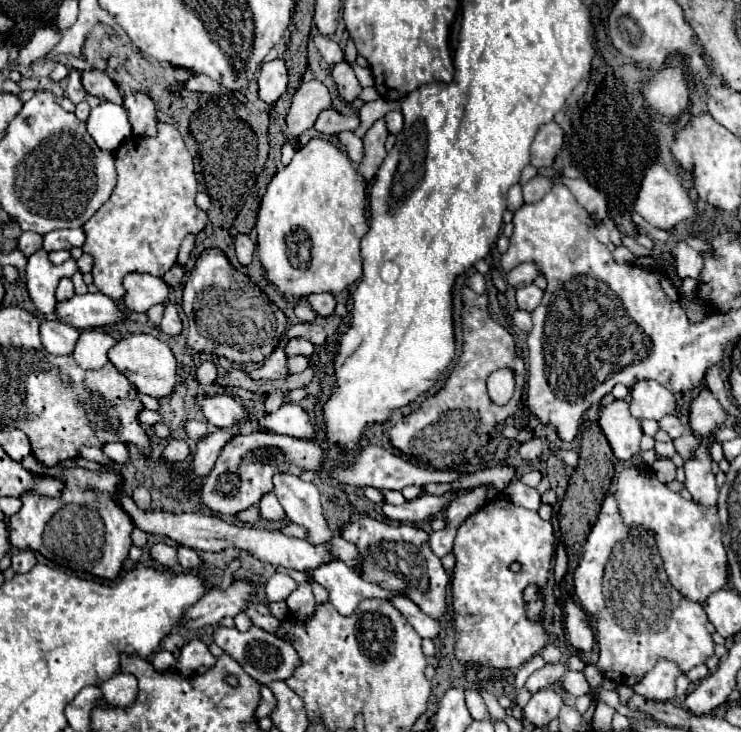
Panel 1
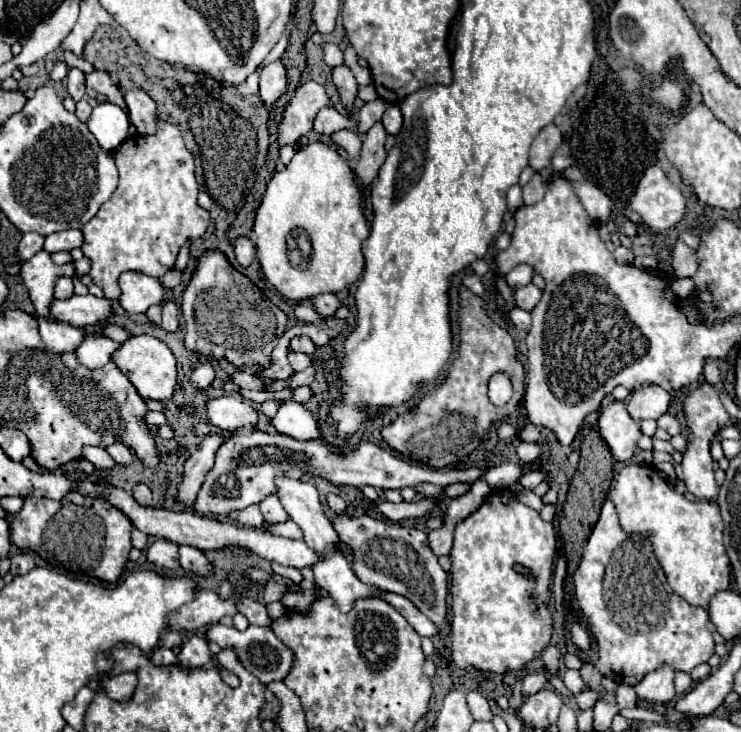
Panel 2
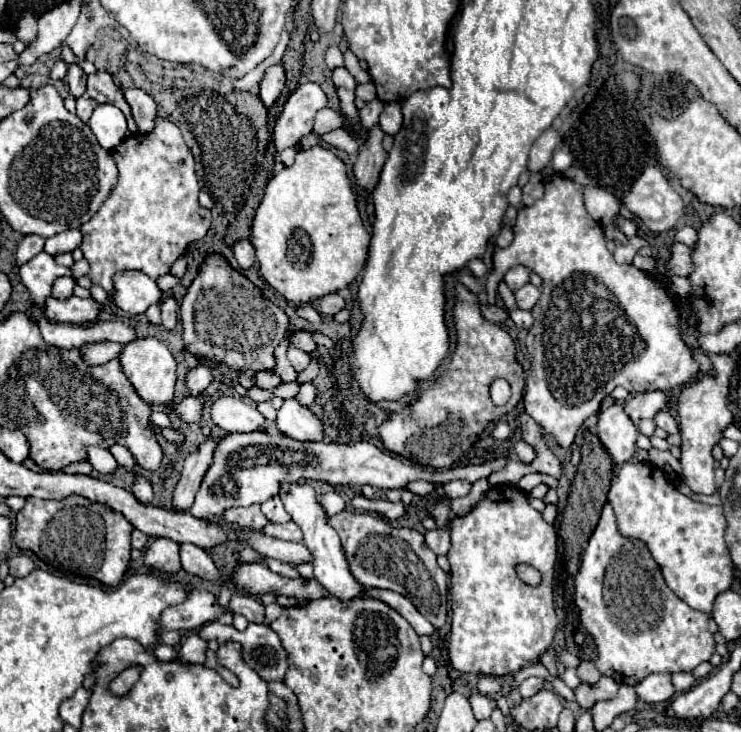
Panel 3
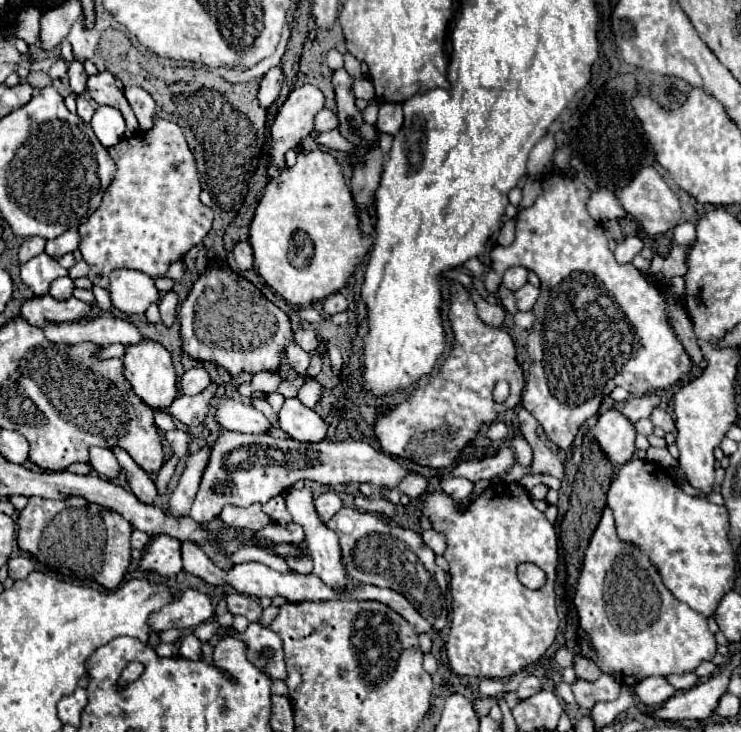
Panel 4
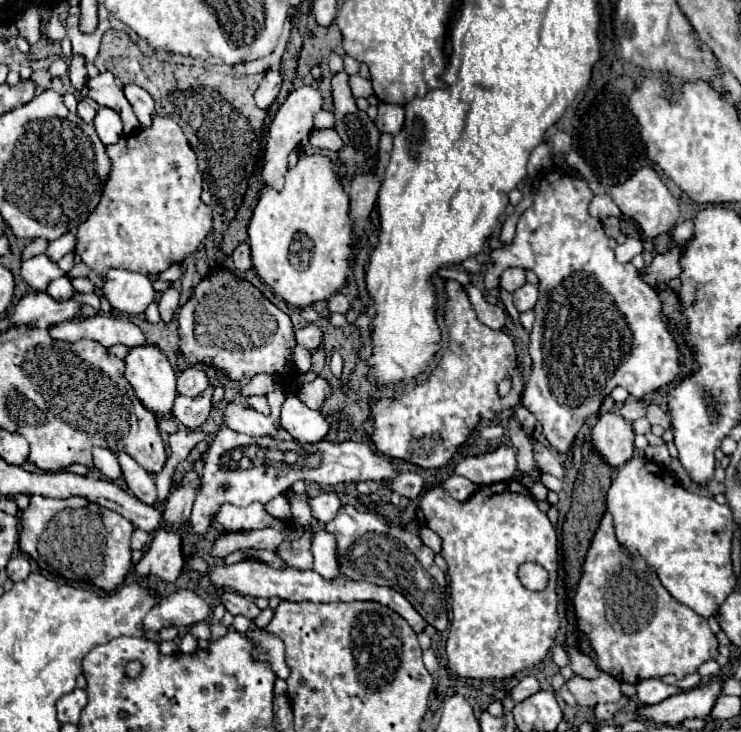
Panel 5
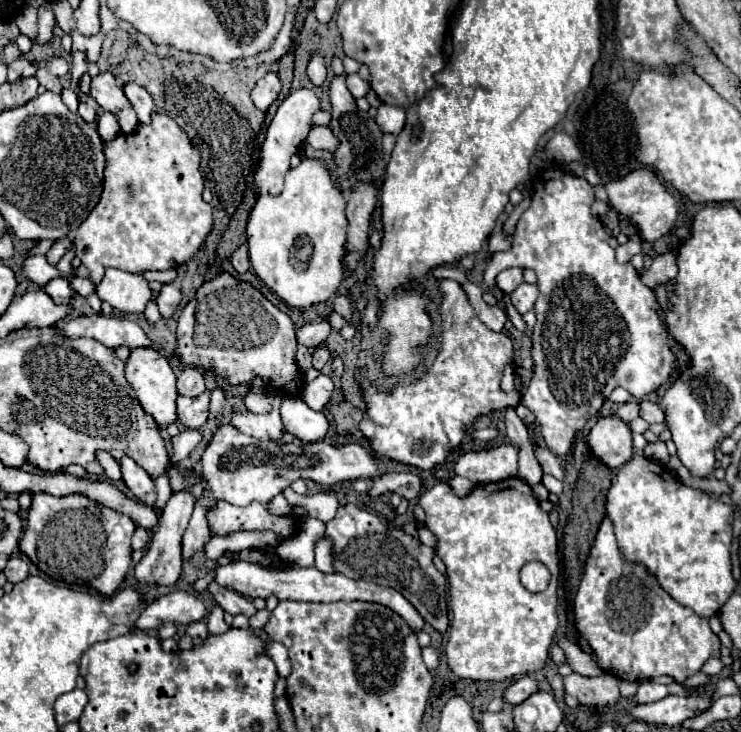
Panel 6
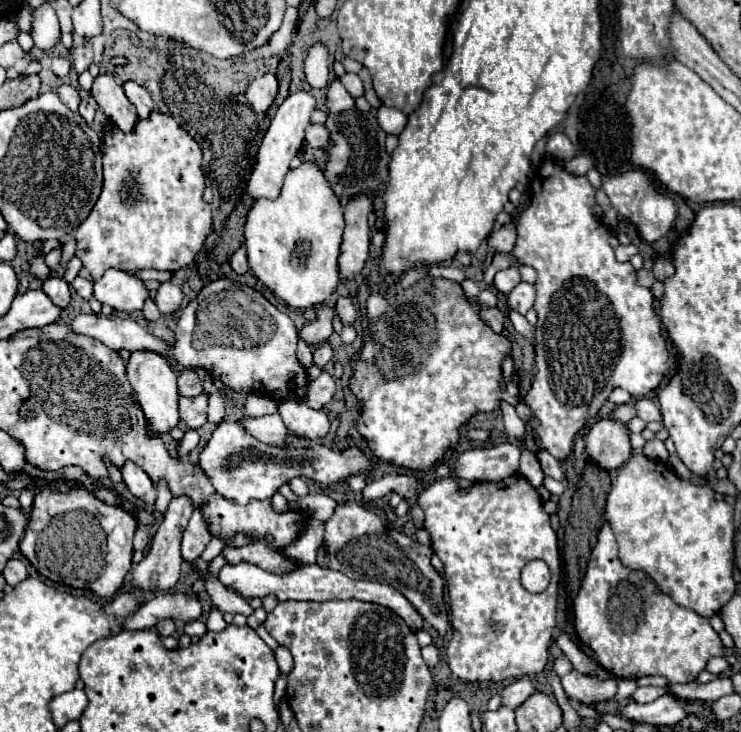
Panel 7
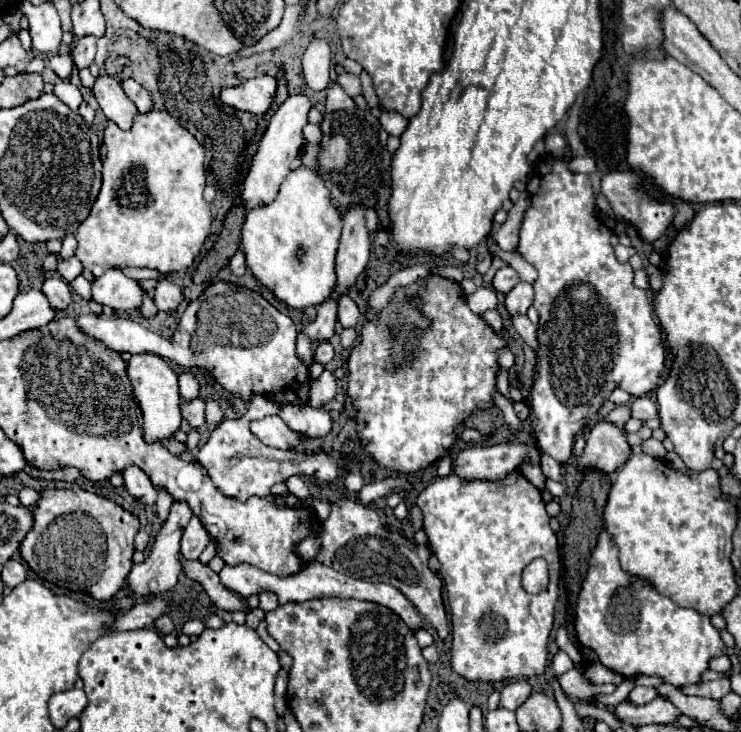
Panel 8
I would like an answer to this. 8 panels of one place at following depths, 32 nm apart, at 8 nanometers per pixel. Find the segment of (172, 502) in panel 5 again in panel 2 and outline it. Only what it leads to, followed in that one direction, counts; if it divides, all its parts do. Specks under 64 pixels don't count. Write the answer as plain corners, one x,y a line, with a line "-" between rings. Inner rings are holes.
226,432
204,436
204,440
198,444
196,452
186,460
184,480
182,480
180,488
178,488
178,500
182,504
192,504
194,502
196,492
200,490
206,474
214,466
214,458
216,458
216,452
218,452
220,444
224,444
224,440
228,436
230,434
226,434

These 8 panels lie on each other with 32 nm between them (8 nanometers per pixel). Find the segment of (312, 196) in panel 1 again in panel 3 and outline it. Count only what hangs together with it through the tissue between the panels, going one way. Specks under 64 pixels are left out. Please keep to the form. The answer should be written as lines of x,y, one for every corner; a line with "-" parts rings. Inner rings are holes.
312,146
308,150
300,150
294,164
276,172
268,182
252,222
250,240
256,248
256,262
260,264
264,280
288,302
300,306
352,284
364,268
370,238
358,212
358,196
346,172
346,164
330,148

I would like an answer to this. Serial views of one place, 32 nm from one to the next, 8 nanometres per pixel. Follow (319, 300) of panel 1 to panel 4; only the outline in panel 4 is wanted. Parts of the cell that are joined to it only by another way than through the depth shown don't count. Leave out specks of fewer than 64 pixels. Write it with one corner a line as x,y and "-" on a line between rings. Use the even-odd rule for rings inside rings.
332,294
332,296
322,300
322,310
326,314
330,314
330,316
336,314
336,312
342,312
346,308
348,308
348,302
346,302
346,298
342,294

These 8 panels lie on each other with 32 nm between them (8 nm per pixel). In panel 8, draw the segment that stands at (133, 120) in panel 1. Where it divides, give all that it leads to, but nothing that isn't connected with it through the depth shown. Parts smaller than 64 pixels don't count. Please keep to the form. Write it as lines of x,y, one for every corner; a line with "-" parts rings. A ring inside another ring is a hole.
128,78
128,80
122,82
122,88
124,88
126,96
136,104
136,108
138,108
140,114
152,110
152,98
150,98
148,90
144,90
138,82
134,82
132,78

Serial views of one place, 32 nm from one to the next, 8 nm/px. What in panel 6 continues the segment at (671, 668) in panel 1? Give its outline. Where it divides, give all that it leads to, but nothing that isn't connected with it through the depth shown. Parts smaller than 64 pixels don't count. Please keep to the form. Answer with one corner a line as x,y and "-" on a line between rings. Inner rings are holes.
648,680
648,682
642,682
642,684
638,686
638,692
636,692
634,698
636,698
638,704
650,704
650,702
658,702
658,700
670,696
670,694
682,696
682,694
688,694
688,692
690,692
690,690
686,690
682,684
664,686
664,684
656,684
656,682

